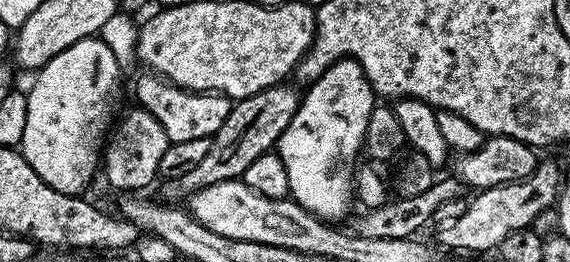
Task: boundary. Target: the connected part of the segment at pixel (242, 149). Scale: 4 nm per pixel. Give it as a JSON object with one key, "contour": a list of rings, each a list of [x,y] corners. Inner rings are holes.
{"contour":[[[281,84],[271,86],[254,96],[246,96],[239,99],[233,105],[230,116],[222,128],[211,137],[210,150],[205,157],[190,172],[177,178],[165,178],[159,183],[159,197],[165,203],[176,204],[182,200],[188,200],[192,194],[210,185],[220,184],[222,181],[234,181],[243,179],[246,168],[258,160],[258,156],[269,153],[275,147],[276,141],[286,132],[286,124],[294,120],[294,112],[298,112],[301,91],[295,85]]]}

